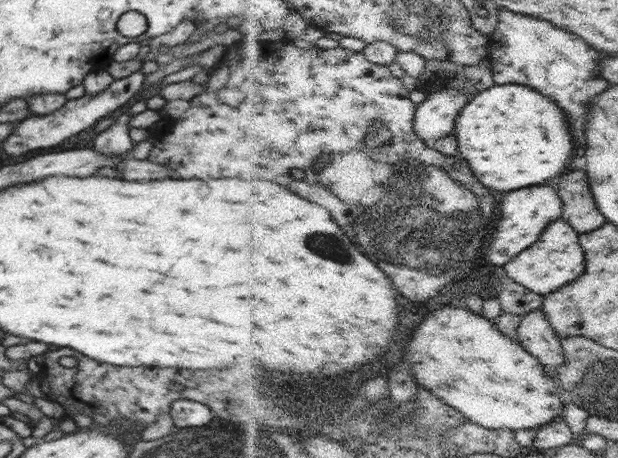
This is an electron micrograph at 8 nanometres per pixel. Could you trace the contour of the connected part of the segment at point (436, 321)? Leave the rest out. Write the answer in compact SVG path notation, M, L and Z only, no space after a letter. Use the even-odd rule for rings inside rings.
M459 300L443 306L421 324L417 338L411 342L411 354L407 356L407 362L415 368L415 381L418 385L425 386L437 398L458 408L469 420L497 430L539 429L565 414L568 395L561 392L553 380L553 374L549 373L536 355L525 349L525 345L520 341L513 342L513 338L503 334L494 320L473 313Z

